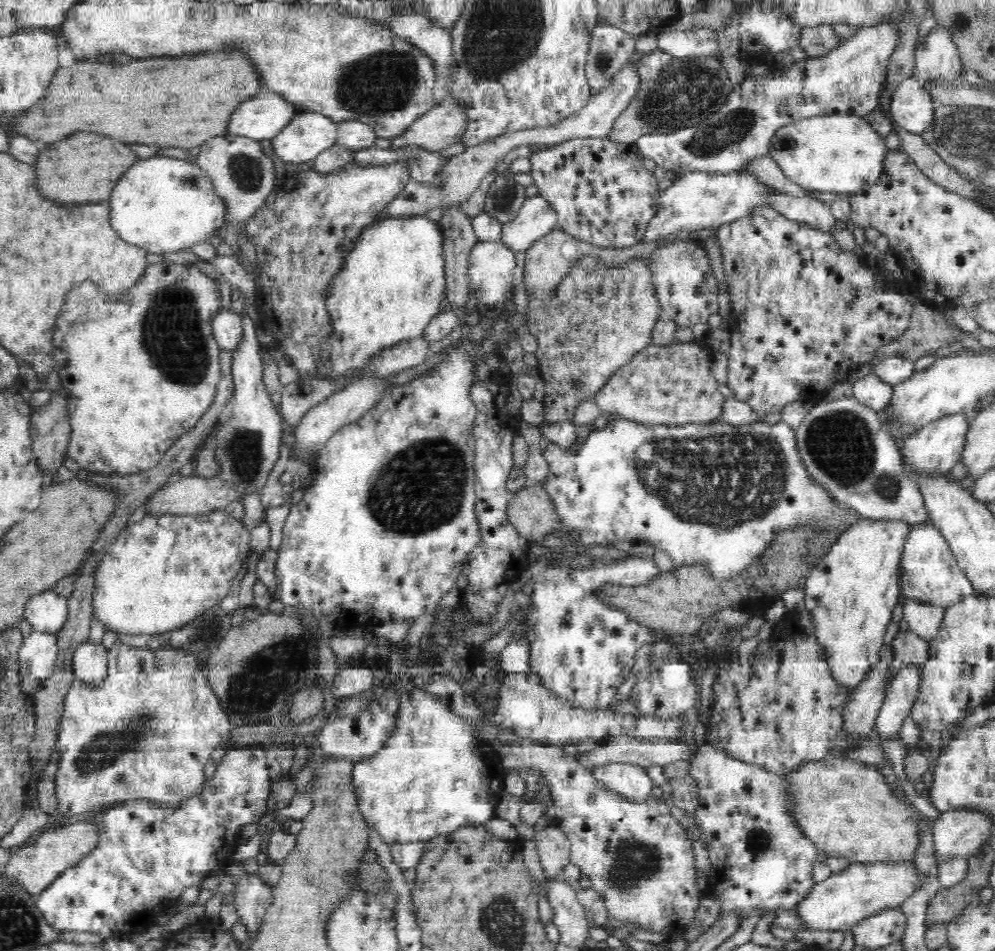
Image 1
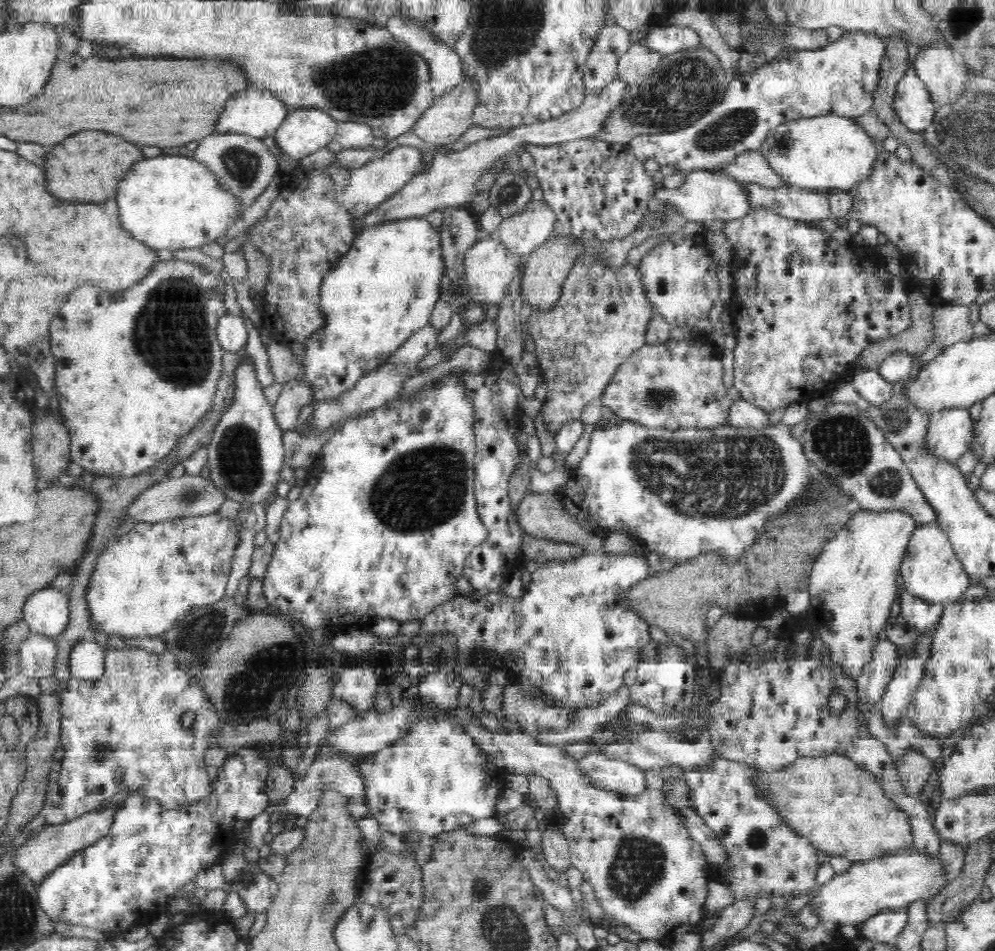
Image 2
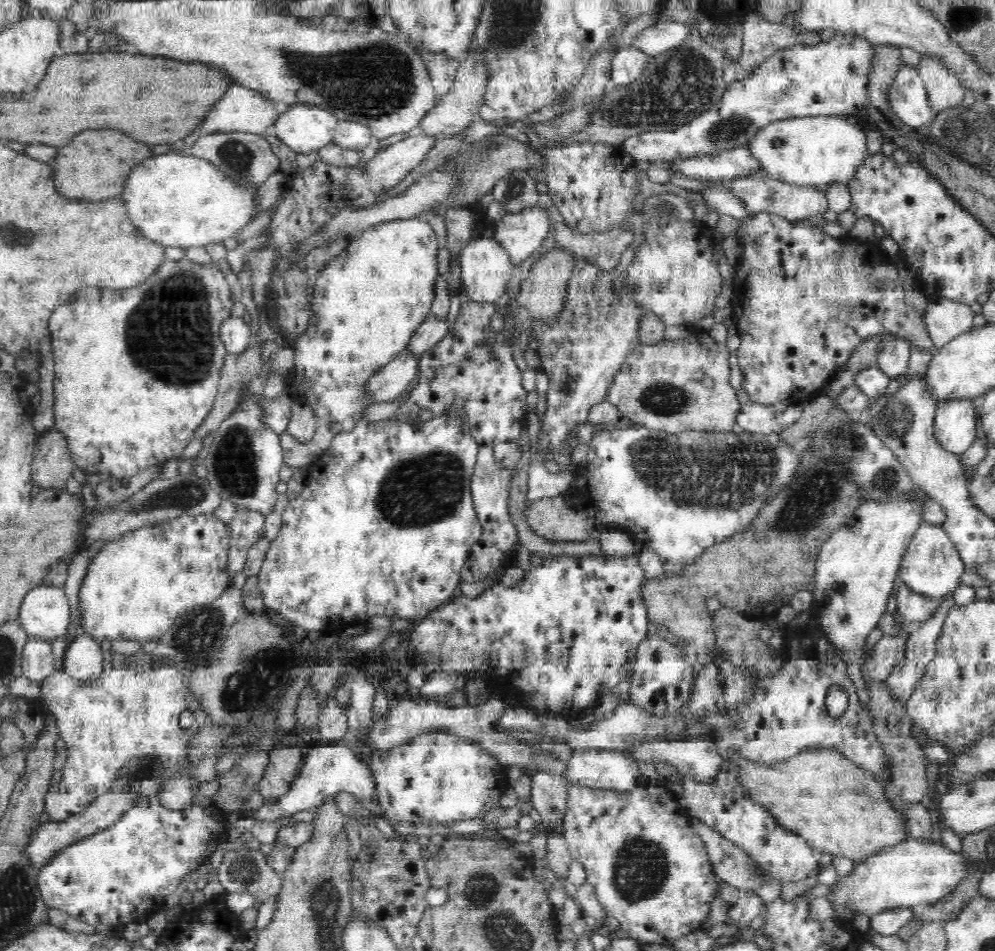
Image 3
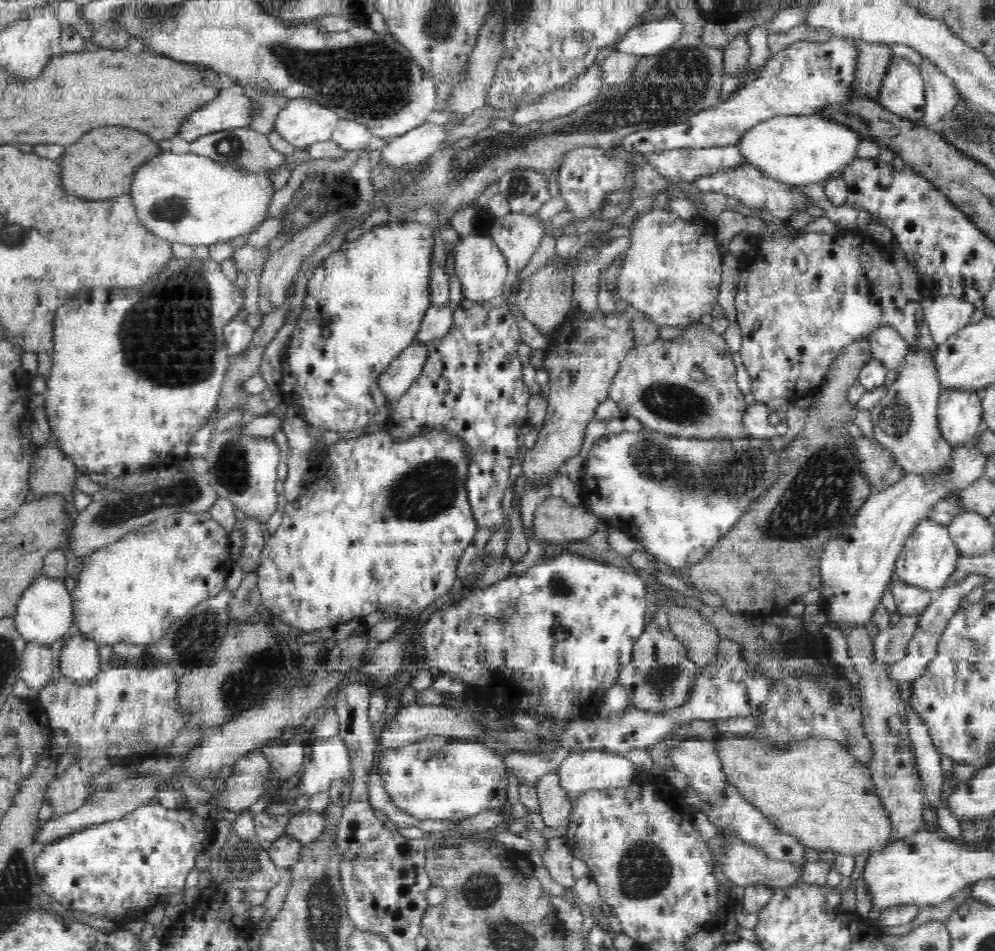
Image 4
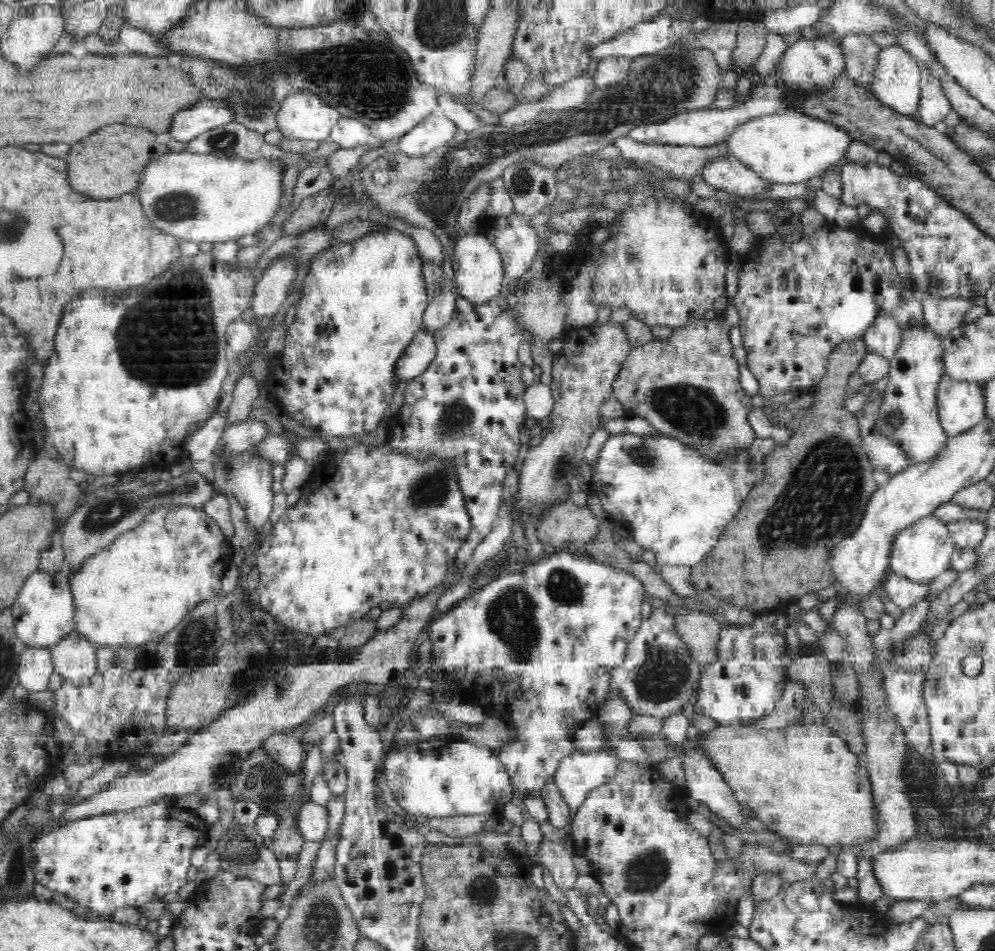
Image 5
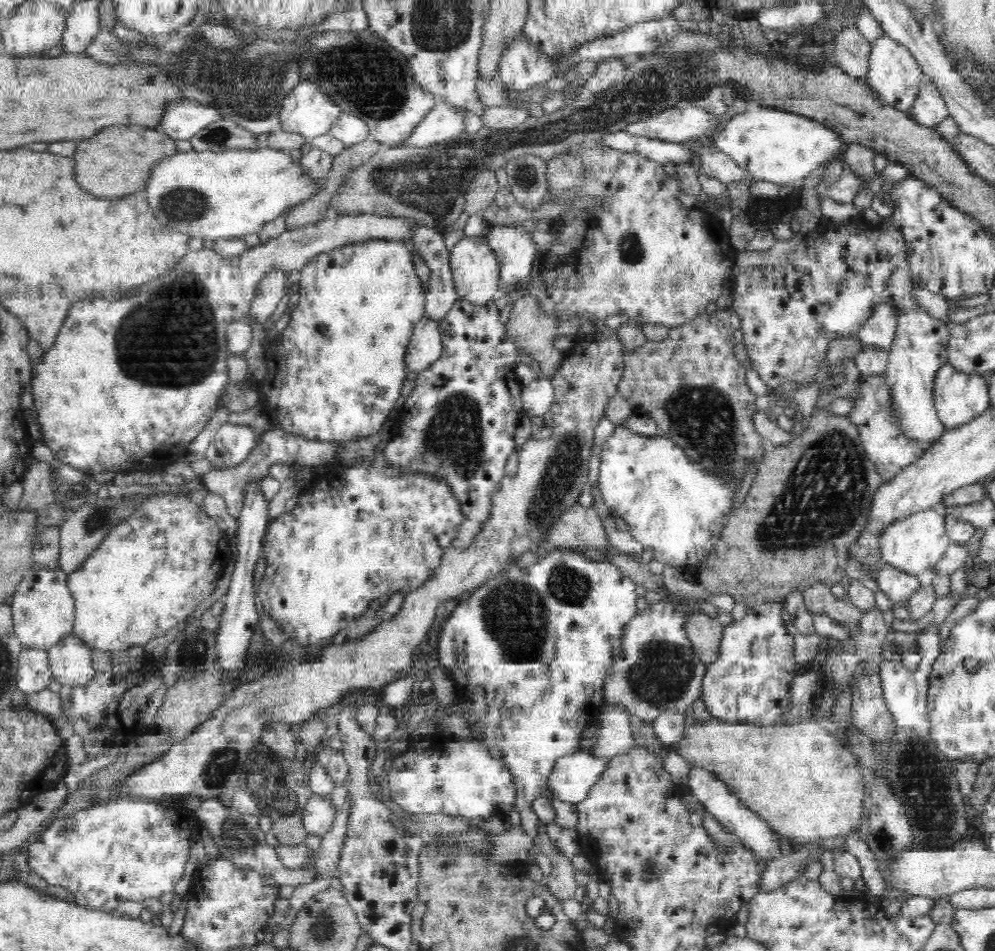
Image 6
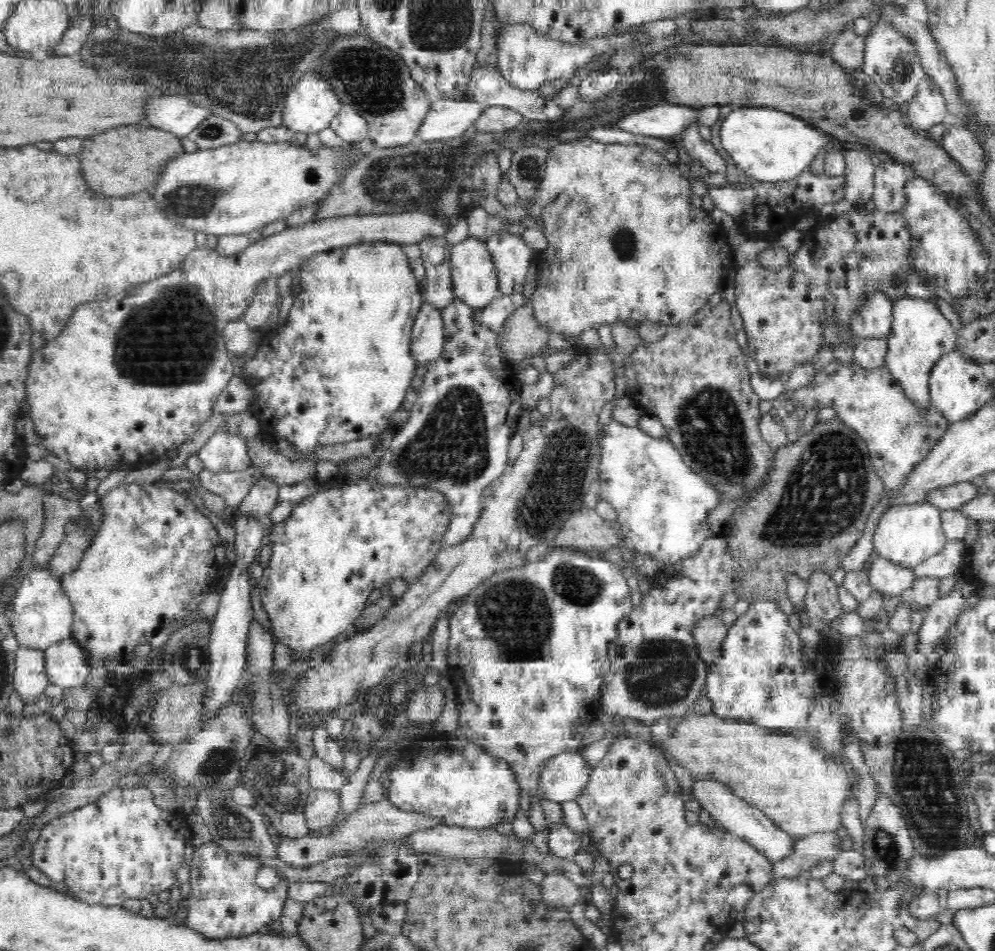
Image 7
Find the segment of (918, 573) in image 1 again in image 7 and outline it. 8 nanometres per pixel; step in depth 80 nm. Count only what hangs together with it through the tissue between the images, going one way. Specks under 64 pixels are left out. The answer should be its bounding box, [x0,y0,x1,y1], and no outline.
[873,500,947,566]

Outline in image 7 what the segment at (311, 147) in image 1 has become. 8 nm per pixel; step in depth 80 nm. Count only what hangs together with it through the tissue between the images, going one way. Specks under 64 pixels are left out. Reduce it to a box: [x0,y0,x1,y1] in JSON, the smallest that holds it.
[283,70,343,133]

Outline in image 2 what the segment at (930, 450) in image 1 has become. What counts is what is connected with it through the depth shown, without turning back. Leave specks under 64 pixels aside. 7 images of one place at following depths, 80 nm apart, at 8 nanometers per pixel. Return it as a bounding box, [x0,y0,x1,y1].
[928,407,976,462]

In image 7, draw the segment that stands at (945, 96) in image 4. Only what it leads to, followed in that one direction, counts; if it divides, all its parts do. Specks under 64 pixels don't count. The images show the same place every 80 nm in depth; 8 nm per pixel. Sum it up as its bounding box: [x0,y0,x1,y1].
[902,76,946,131]

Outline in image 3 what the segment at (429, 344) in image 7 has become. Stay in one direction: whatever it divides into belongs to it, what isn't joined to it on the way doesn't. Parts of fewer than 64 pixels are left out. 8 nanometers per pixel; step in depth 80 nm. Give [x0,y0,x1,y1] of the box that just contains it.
[370,348,420,403]

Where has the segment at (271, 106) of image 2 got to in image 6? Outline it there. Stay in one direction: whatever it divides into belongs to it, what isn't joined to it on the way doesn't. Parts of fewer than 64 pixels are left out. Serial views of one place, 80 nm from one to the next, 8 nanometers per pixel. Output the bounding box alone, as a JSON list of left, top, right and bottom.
[160,100,221,140]

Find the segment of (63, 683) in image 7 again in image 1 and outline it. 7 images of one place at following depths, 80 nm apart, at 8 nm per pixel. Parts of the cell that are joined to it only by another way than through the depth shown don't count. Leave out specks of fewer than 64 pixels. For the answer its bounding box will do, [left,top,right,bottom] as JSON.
[71,641,107,683]

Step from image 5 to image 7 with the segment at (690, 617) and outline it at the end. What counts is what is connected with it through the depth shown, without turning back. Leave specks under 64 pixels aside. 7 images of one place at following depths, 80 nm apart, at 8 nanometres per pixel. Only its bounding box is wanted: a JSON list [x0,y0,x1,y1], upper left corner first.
[693,618,729,665]

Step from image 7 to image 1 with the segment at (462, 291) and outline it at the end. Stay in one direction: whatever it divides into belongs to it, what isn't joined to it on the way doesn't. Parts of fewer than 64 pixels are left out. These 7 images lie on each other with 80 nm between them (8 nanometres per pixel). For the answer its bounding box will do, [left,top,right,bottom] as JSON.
[467,239,516,307]

